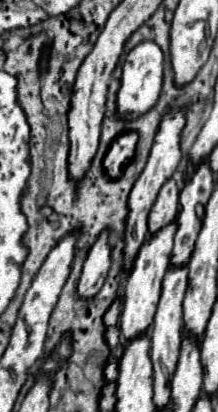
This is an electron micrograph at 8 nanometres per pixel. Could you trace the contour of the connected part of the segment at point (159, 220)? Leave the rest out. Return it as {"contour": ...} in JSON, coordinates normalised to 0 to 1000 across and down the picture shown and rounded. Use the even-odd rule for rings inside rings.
{"contour":[[[766,434],[729,464],[729,478],[683,517],[683,561],[720,561],[720,551],[757,551],[794,522],[812,522],[821,502],[821,444],[812,434]]]}

